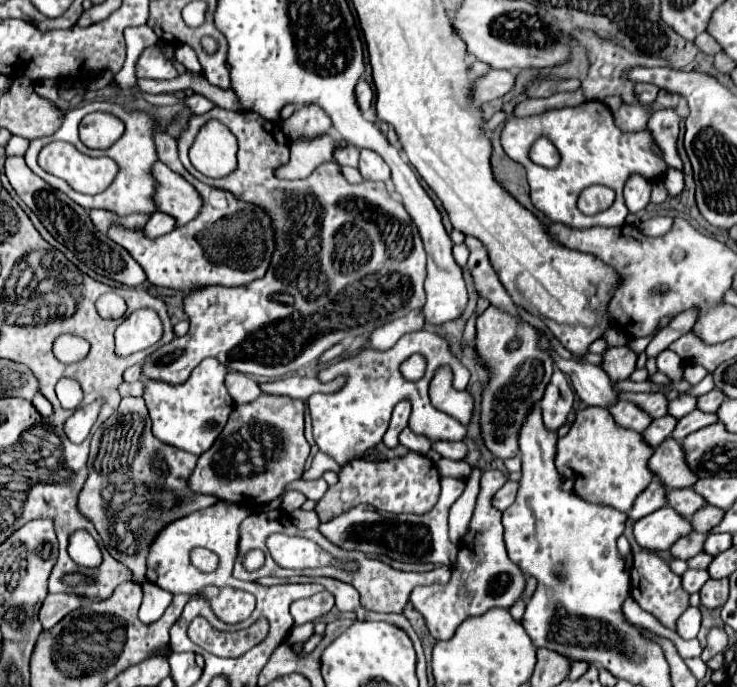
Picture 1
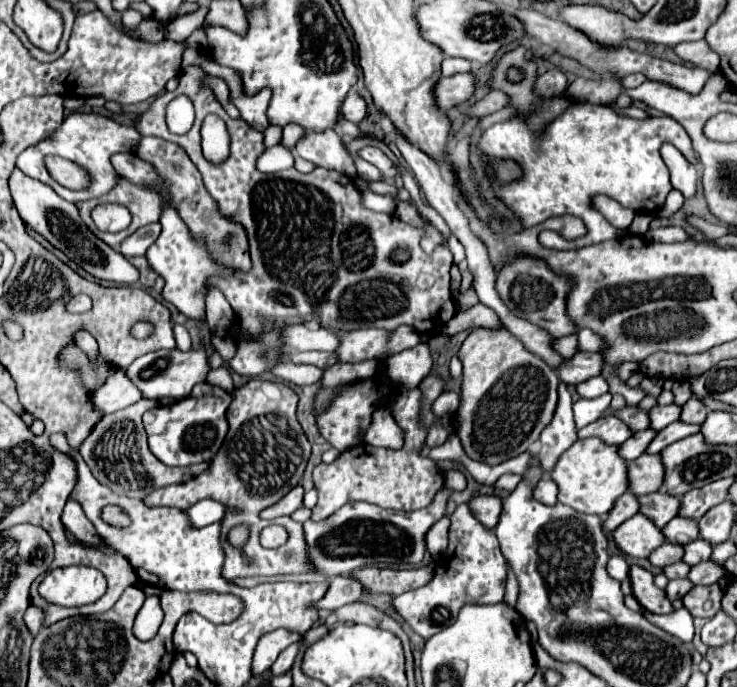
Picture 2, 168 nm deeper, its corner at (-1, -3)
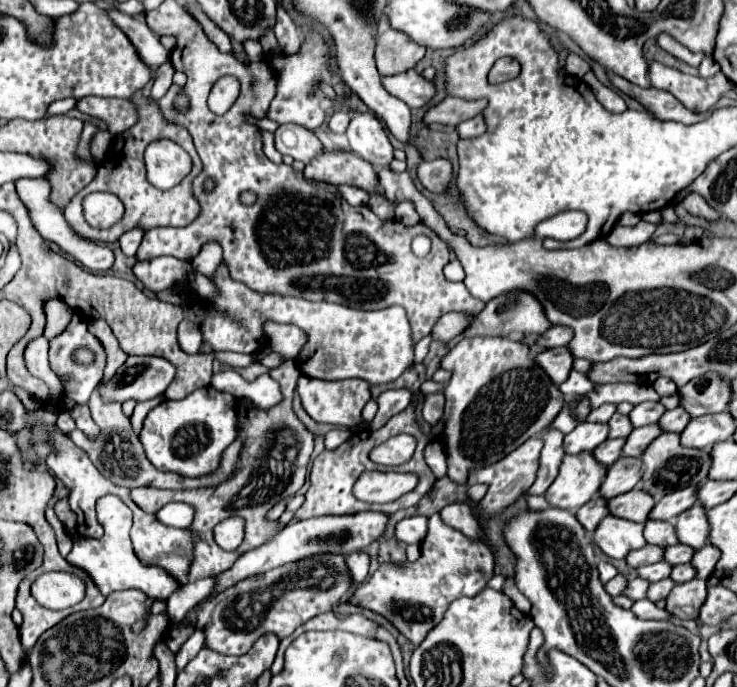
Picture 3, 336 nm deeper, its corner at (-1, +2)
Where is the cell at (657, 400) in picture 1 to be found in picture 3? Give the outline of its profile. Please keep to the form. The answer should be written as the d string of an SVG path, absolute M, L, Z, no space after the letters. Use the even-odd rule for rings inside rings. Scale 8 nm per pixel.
M614 413L610 419L610 437L628 437L632 433L632 423L628 415Z

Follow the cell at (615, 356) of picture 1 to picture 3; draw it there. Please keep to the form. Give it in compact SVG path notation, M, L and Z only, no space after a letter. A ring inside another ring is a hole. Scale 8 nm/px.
M556 347L556 349L546 349L544 353L536 355L538 365L550 375L550 379L560 385L568 379L572 365L574 365L574 355L570 353L568 347Z

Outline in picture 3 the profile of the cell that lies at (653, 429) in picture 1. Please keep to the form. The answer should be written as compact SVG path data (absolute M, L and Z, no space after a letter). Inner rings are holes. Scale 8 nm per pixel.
M622 437L622 439L608 439L606 443L598 445L592 453L594 453L594 457L598 457L600 463L612 465L612 463L616 463L616 461L622 457L622 447L624 447L624 443L626 443L624 437Z

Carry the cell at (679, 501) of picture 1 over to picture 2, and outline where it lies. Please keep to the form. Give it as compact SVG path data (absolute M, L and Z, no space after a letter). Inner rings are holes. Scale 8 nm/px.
M662 490L640 496L638 500L642 504L640 514L646 516L648 520L654 520L654 524L658 528L662 528L666 522L670 522L678 514L678 508L680 508L680 498L670 496L666 492L662 492Z

